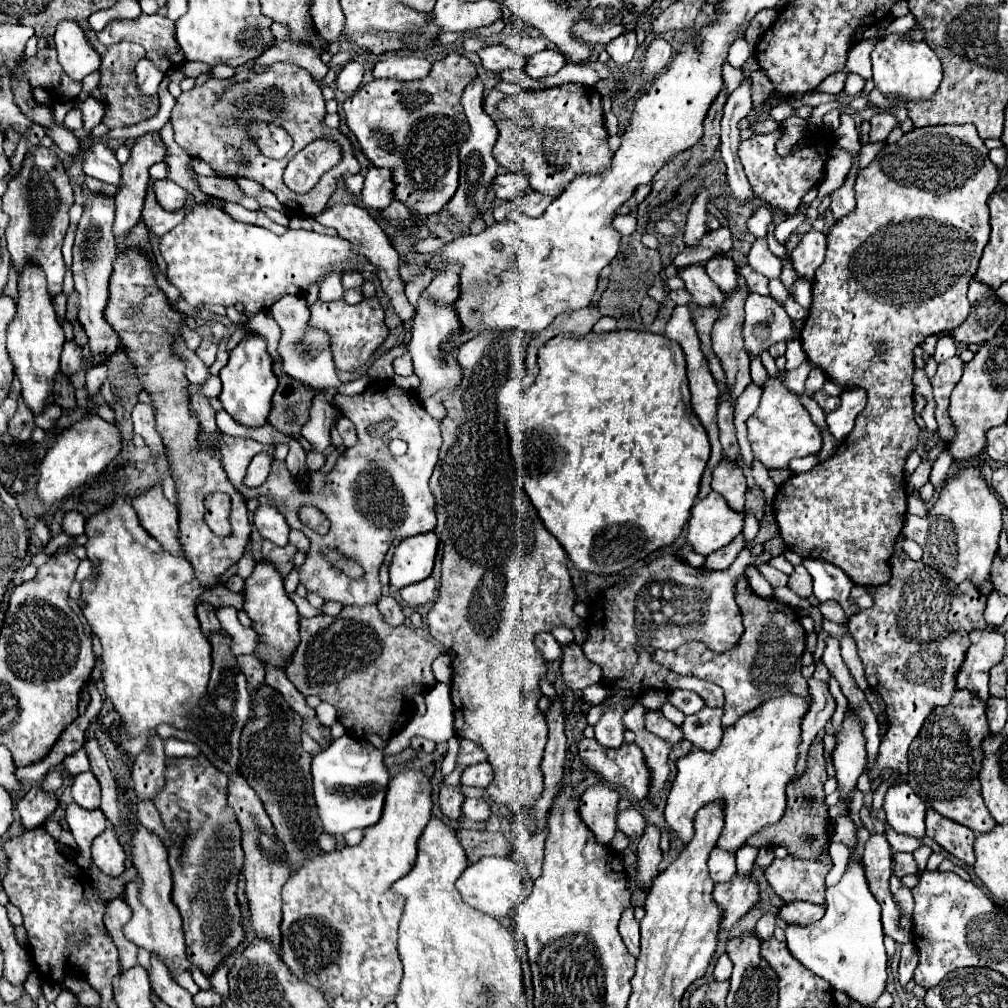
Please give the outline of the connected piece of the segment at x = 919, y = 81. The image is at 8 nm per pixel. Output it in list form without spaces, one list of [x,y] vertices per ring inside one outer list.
[[[890,34],[874,46],[872,70],[874,84],[884,96],[900,96],[908,102],[932,100],[942,82],[942,64],[934,50],[926,42],[916,42],[902,34]]]

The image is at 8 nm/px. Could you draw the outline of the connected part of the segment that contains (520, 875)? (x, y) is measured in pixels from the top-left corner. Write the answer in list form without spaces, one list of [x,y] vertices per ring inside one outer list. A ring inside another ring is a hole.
[[[500,856],[482,858],[470,864],[466,872],[462,872],[462,876],[456,882],[456,888],[462,894],[464,902],[496,918],[504,918],[512,908],[516,908],[524,900],[524,870],[512,858],[500,858]]]

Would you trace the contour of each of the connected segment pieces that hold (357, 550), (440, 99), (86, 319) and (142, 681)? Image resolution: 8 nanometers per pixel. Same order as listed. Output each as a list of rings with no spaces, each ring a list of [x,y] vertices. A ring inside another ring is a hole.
[[[380,380],[372,382],[362,394],[356,396],[334,396],[336,408],[354,422],[358,442],[356,446],[344,450],[340,454],[336,466],[326,476],[326,488],[320,494],[310,494],[300,488],[300,484],[294,484],[290,478],[284,462],[272,460],[270,474],[266,482],[258,488],[248,488],[244,484],[244,474],[248,468],[248,462],[258,454],[274,454],[272,446],[260,444],[256,440],[246,438],[234,438],[224,436],[220,444],[220,460],[226,470],[226,476],[230,482],[238,488],[238,492],[250,500],[256,496],[268,496],[272,504],[276,500],[286,502],[286,522],[290,528],[296,528],[296,516],[302,506],[314,506],[318,508],[328,520],[330,520],[330,532],[320,536],[314,534],[308,526],[296,528],[302,530],[310,540],[310,550],[306,554],[306,562],[298,568],[300,572],[300,584],[306,586],[306,590],[318,592],[326,602],[336,600],[342,606],[350,604],[376,604],[380,598],[380,580],[378,580],[378,568],[384,562],[384,556],[394,540],[404,540],[408,536],[426,534],[432,532],[436,526],[436,514],[434,514],[434,496],[428,490],[428,480],[432,476],[432,470],[438,462],[438,450],[442,446],[440,436],[440,422],[432,418],[418,396],[414,392],[396,388],[392,382]],[[392,420],[392,430],[382,438],[372,438],[366,434],[366,428],[374,422]],[[400,438],[408,444],[408,452],[400,458],[394,458],[388,450],[388,442]],[[326,550],[336,550],[338,554],[358,562],[364,568],[364,576],[360,580],[352,580],[342,570],[338,570],[330,560],[326,560]]]
[[[448,54],[442,60],[432,64],[432,70],[426,78],[414,82],[396,82],[396,80],[372,80],[362,84],[352,98],[346,98],[342,110],[348,128],[360,142],[364,156],[378,168],[392,170],[394,182],[394,200],[402,202],[408,210],[420,216],[440,212],[458,188],[458,148],[468,138],[468,122],[460,108],[460,96],[464,88],[478,76],[476,66],[462,54]]]
[[[96,194],[90,198],[90,204],[84,208],[84,214],[78,224],[76,240],[74,240],[74,282],[78,292],[78,322],[88,334],[88,346],[92,352],[116,352],[120,348],[120,338],[116,330],[108,324],[104,310],[110,298],[108,286],[112,276],[112,264],[116,260],[116,242],[112,236],[112,220],[114,220],[114,204],[110,196]]]
[[[118,498],[106,512],[100,512],[96,516],[92,516],[86,524],[86,536],[88,536],[88,544],[86,544],[87,558],[94,563],[94,578],[92,580],[86,580],[82,584],[82,596],[80,596],[80,608],[92,628],[92,632],[100,638],[102,642],[102,658],[104,658],[104,664],[106,664],[106,670],[104,670],[104,684],[106,684],[106,694],[108,698],[112,700],[114,704],[114,710],[120,714],[122,722],[124,722],[124,730],[130,738],[140,738],[140,736],[146,736],[146,750],[150,748],[152,740],[158,736],[156,734],[156,728],[160,724],[170,724],[178,730],[184,730],[186,728],[186,720],[188,720],[188,714],[190,710],[200,702],[200,698],[206,694],[206,686],[208,686],[208,680],[210,680],[210,672],[212,672],[212,646],[208,642],[208,638],[202,634],[202,628],[200,628],[200,622],[198,622],[198,616],[196,616],[196,598],[202,594],[202,586],[200,582],[196,580],[194,576],[194,570],[190,566],[190,562],[186,558],[176,558],[176,556],[168,556],[168,552],[164,552],[160,548],[160,544],[156,544],[146,532],[144,528],[140,528],[140,522],[136,520],[136,512],[132,512],[132,506],[128,500],[124,498]]]

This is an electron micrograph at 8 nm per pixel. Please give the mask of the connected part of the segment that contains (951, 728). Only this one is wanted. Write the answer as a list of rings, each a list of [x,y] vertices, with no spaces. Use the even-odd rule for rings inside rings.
[[[956,690],[954,698],[946,706],[936,706],[924,722],[924,728],[910,744],[910,772],[908,782],[916,794],[928,804],[928,808],[938,814],[952,818],[970,830],[984,834],[996,828],[990,816],[982,790],[980,790],[980,770],[984,762],[982,742],[988,738],[990,728],[986,720],[986,702],[982,702],[970,690]]]

